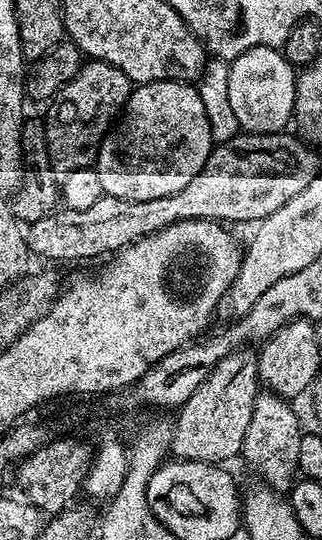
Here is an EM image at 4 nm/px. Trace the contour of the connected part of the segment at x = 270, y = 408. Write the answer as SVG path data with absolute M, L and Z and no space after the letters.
M261 392L253 404L253 416L249 416L249 429L245 431L242 457L259 473L258 481L275 492L290 491L297 478L301 456L301 436L304 427L299 427L299 418L290 401L277 394Z

